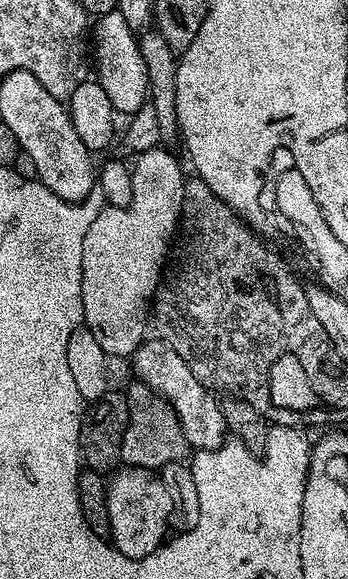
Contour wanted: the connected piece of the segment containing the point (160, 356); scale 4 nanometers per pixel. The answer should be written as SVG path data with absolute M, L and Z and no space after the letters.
M159 337L145 338L139 349L130 356L130 363L132 363L133 369L136 370L135 378L139 382L147 383L153 391L173 407L173 411L177 414L178 421L181 423L182 431L186 435L186 441L189 442L192 449L196 451L213 451L224 444L229 430L226 421L222 417L220 399L209 388L204 387L202 381L198 381L198 377L194 377L194 373L190 373L190 365L186 365L186 361L182 361L182 357L178 357L178 353L174 353L174 349L170 344L165 343Z

